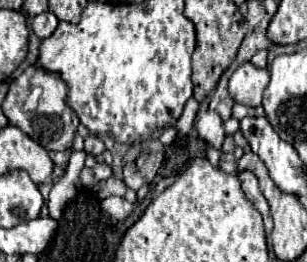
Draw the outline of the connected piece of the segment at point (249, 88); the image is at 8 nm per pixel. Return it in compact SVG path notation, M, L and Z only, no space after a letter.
M247 61L247 63L239 65L235 69L235 73L231 75L229 93L237 103L243 103L249 107L259 107L267 81L269 81L269 71L259 69Z

